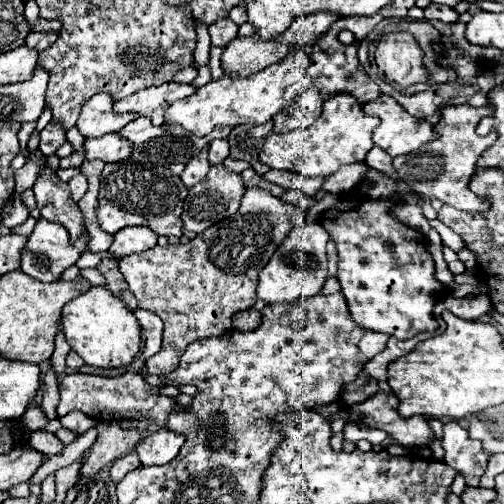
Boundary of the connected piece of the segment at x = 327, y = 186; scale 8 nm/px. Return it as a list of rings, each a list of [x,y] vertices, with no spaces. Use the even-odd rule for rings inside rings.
[[[366,162],[340,168],[338,172],[334,172],[332,176],[328,176],[324,180],[322,190],[330,192],[330,194],[346,194],[354,188],[354,184],[358,184],[358,180],[364,176],[364,172],[366,172]]]

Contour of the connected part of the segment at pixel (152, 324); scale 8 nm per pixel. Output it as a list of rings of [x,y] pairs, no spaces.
[[[136,310],[136,318],[144,330],[144,350],[142,350],[142,358],[148,360],[150,356],[154,356],[160,350],[160,340],[162,340],[162,320],[154,314],[154,312],[146,312],[146,310]]]

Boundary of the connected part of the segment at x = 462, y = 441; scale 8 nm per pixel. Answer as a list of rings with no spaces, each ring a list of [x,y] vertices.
[[[448,422],[444,424],[442,448],[446,452],[444,462],[462,472],[468,486],[478,486],[488,464],[488,456],[480,448],[480,442],[472,440],[468,430],[458,422]]]

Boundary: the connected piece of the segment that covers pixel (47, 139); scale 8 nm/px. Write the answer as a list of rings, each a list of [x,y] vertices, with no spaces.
[[[48,124],[42,132],[40,132],[40,150],[50,156],[60,148],[60,142],[66,140],[66,132],[62,132],[62,126],[58,124]]]

